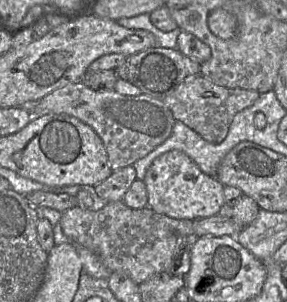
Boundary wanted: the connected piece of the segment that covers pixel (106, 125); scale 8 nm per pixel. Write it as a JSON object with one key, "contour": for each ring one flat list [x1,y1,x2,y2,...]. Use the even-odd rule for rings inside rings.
{"contour":[[82,82,69,83,42,99,29,101,21,107,31,113,31,119,48,113,67,114,89,125,101,138,113,171,133,166,136,161,155,150,170,137,176,122,162,99,143,92,137,96,129,96,115,90,97,91]]}

